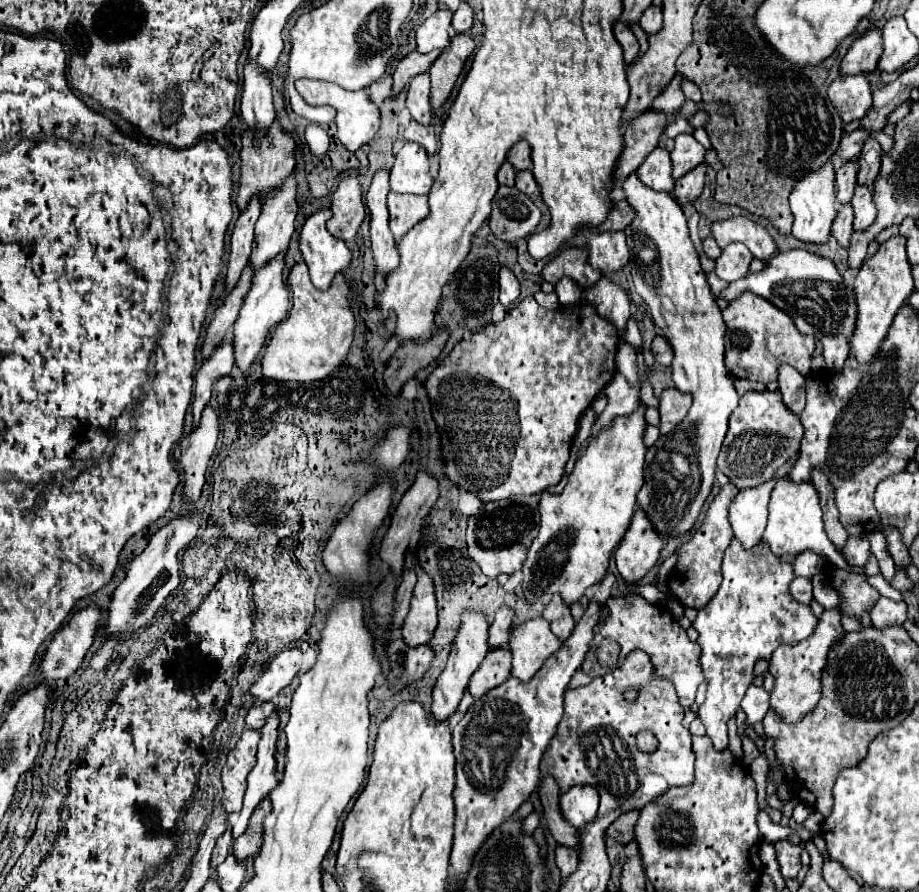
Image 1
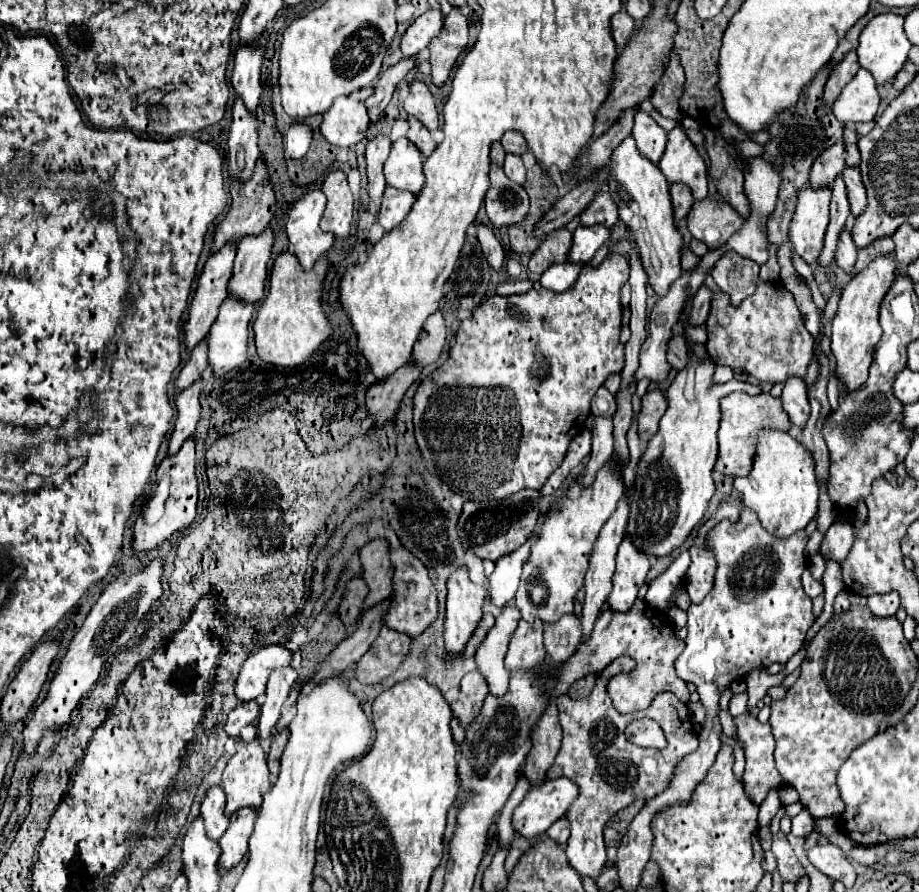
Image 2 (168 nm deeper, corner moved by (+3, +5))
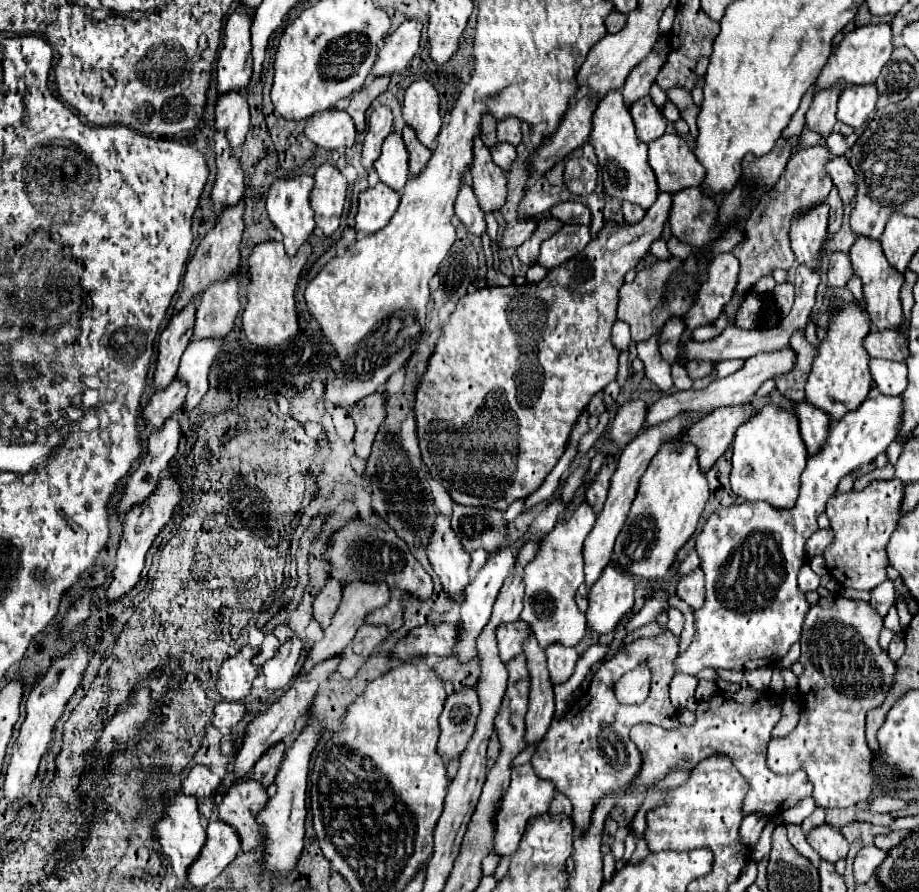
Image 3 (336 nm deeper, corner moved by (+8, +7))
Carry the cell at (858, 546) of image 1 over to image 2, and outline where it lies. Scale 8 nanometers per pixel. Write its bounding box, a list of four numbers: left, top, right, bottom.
[819,522,855,562]

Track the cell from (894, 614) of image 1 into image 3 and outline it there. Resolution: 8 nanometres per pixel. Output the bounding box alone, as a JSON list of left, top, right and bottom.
[870,580,896,616]

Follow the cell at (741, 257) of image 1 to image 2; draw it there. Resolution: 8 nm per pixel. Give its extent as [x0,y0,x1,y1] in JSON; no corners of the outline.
[711,252,759,306]

